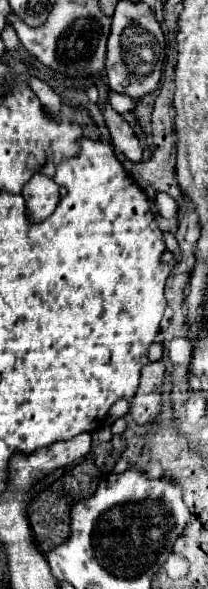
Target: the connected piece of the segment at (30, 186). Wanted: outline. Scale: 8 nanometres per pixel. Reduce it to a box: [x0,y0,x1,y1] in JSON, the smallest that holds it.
[22,173,60,223]

